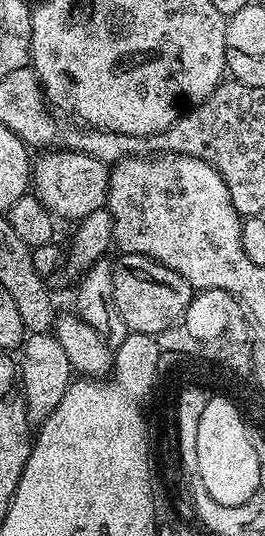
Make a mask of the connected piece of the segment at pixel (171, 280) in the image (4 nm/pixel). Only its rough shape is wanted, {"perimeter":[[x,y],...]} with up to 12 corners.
{"perimeter":[[149,257],[113,265],[111,304],[133,335],[184,317],[193,286]]}

